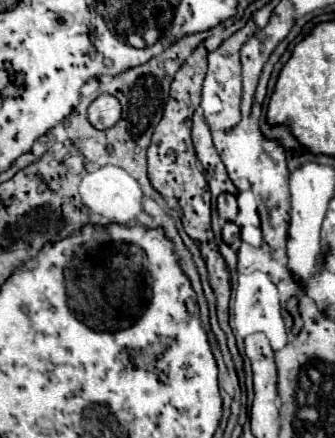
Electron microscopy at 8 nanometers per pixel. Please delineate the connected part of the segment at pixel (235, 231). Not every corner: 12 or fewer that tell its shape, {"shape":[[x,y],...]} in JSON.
{"shape":[[234,223],[222,229],[222,241],[240,247],[240,229]]}

